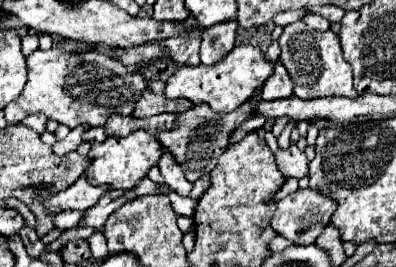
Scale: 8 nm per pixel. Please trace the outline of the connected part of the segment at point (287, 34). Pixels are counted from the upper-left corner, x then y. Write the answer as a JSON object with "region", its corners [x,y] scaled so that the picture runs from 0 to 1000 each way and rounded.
{"region":[[[742,82],[717,97],[712,135],[702,142],[712,180],[707,232],[722,247],[737,307],[742,307],[742,360],[763,375],[813,367],[813,360],[874,360],[899,367],[904,345],[889,322],[889,255],[864,217],[859,150],[838,112],[803,120],[778,105],[768,82]]]}

